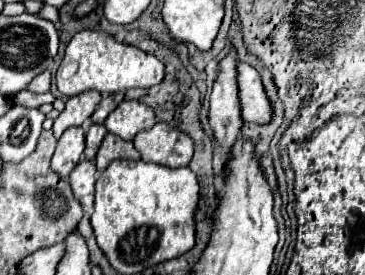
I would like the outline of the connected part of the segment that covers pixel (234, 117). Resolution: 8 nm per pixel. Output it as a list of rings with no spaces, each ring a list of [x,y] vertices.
[[[229,46],[227,56],[219,62],[211,92],[209,124],[213,128],[215,140],[223,146],[223,158],[229,156],[231,146],[235,144],[241,132],[241,108],[239,108],[239,88],[237,88],[237,58],[235,46]]]

